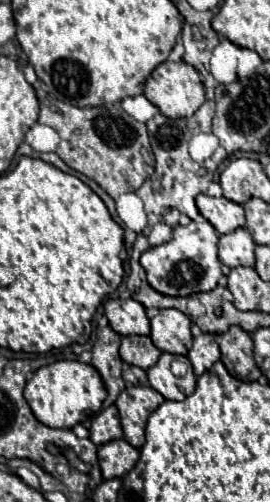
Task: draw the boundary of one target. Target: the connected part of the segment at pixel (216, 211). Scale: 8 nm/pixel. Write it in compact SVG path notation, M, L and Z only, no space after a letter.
M199 194L195 202L197 202L197 208L203 214L203 218L207 218L219 234L227 234L227 232L233 232L235 228L245 226L243 206L231 202L223 196L211 198L211 196Z

